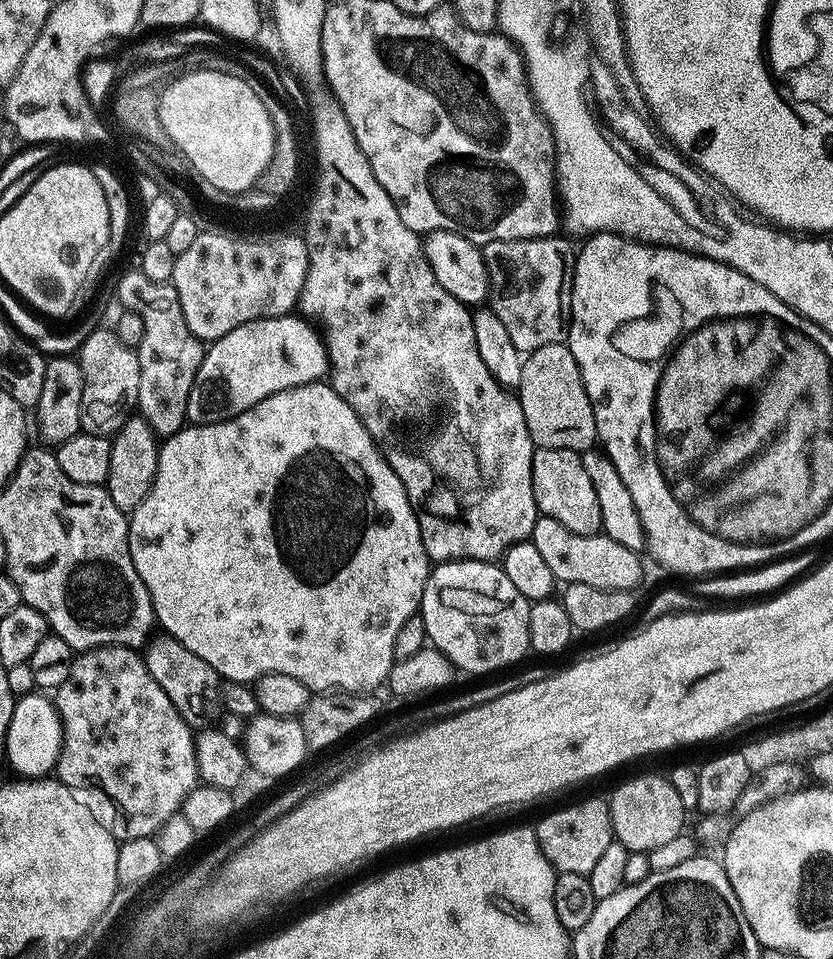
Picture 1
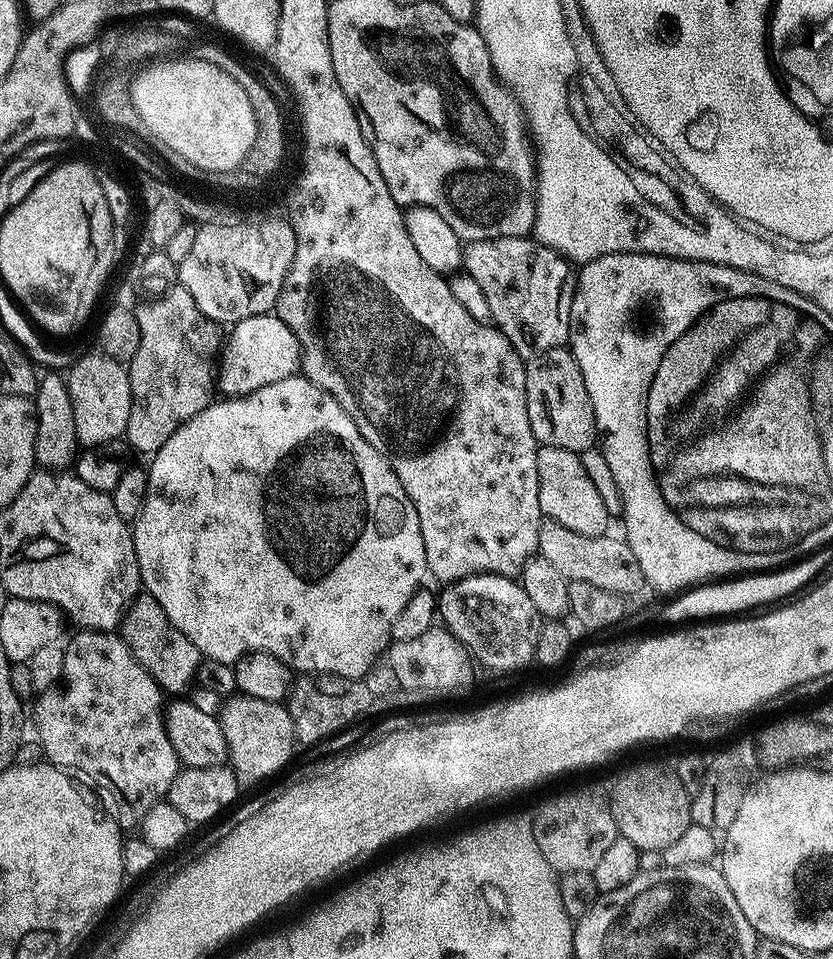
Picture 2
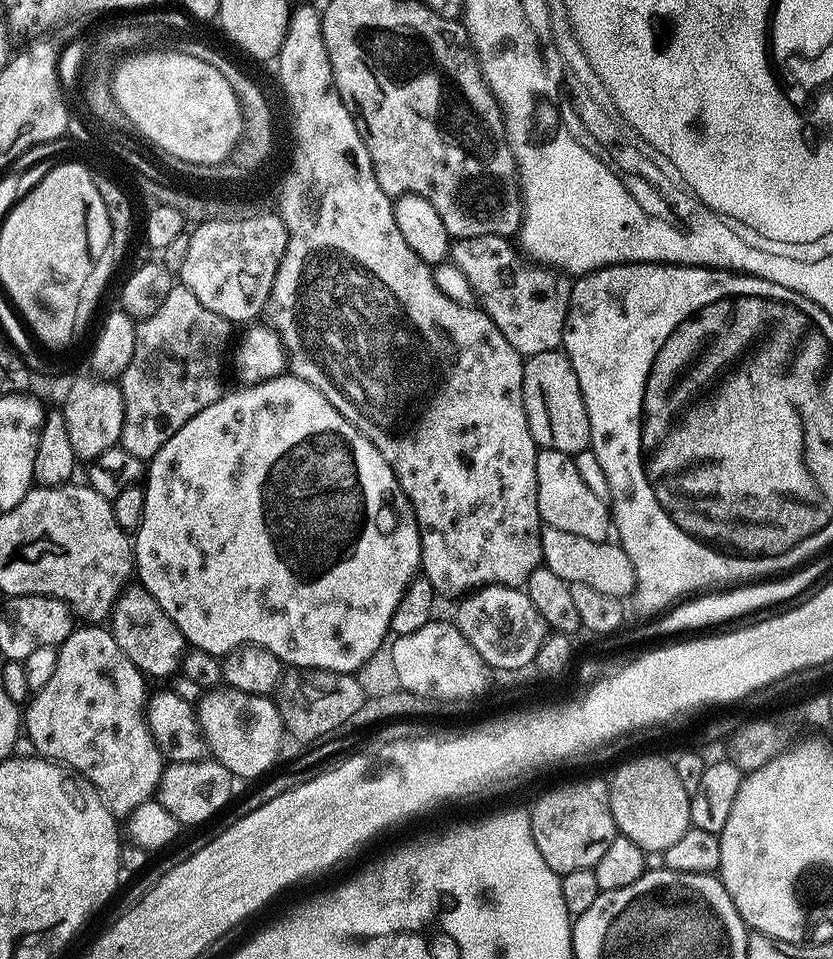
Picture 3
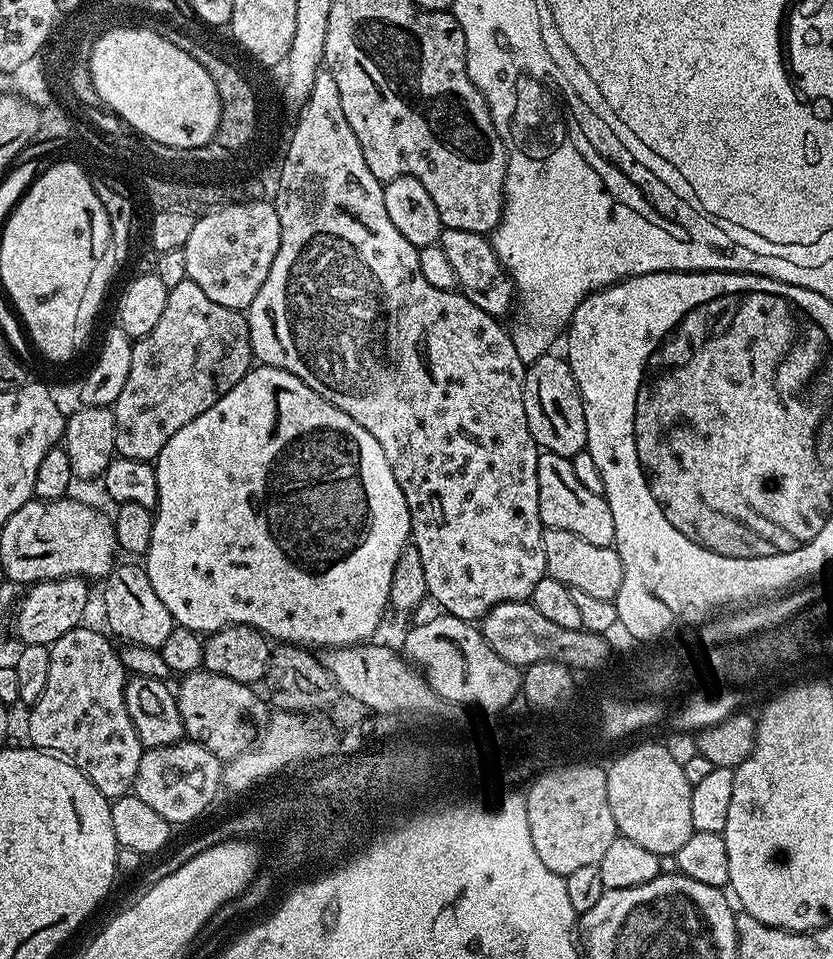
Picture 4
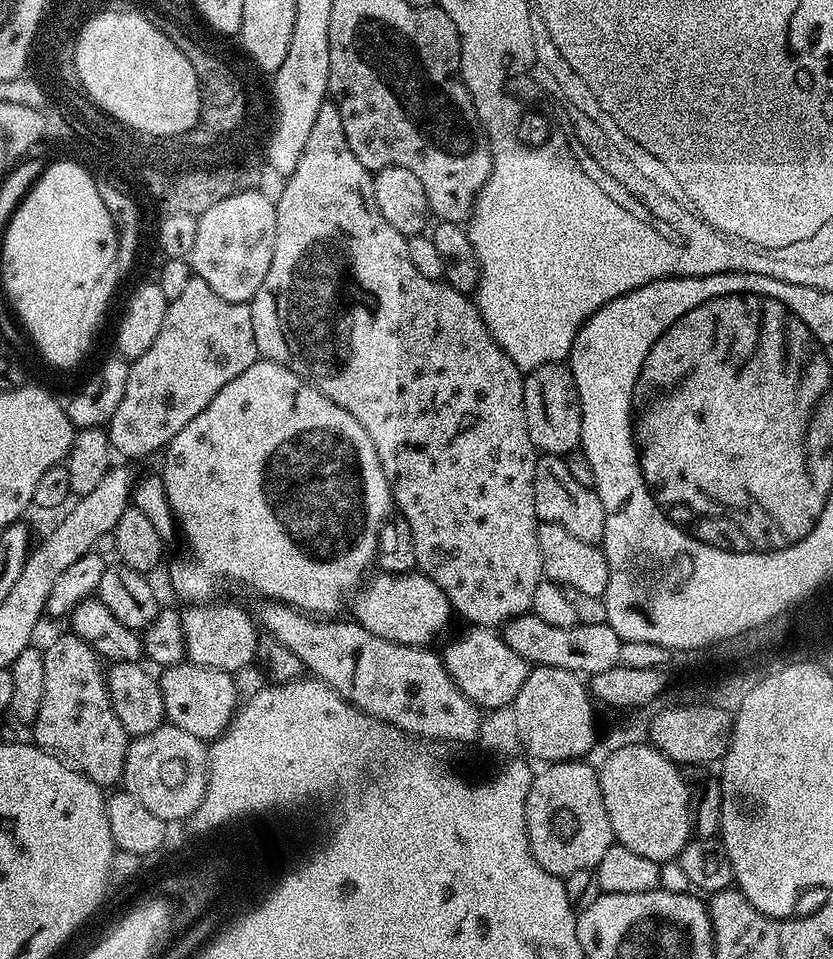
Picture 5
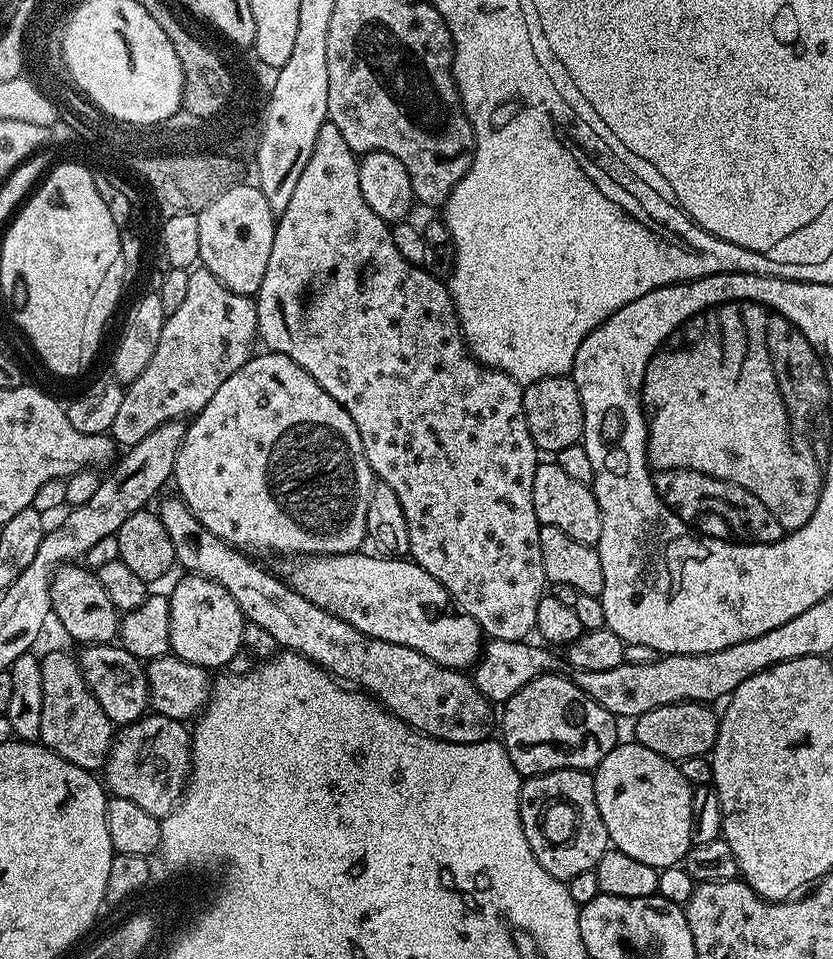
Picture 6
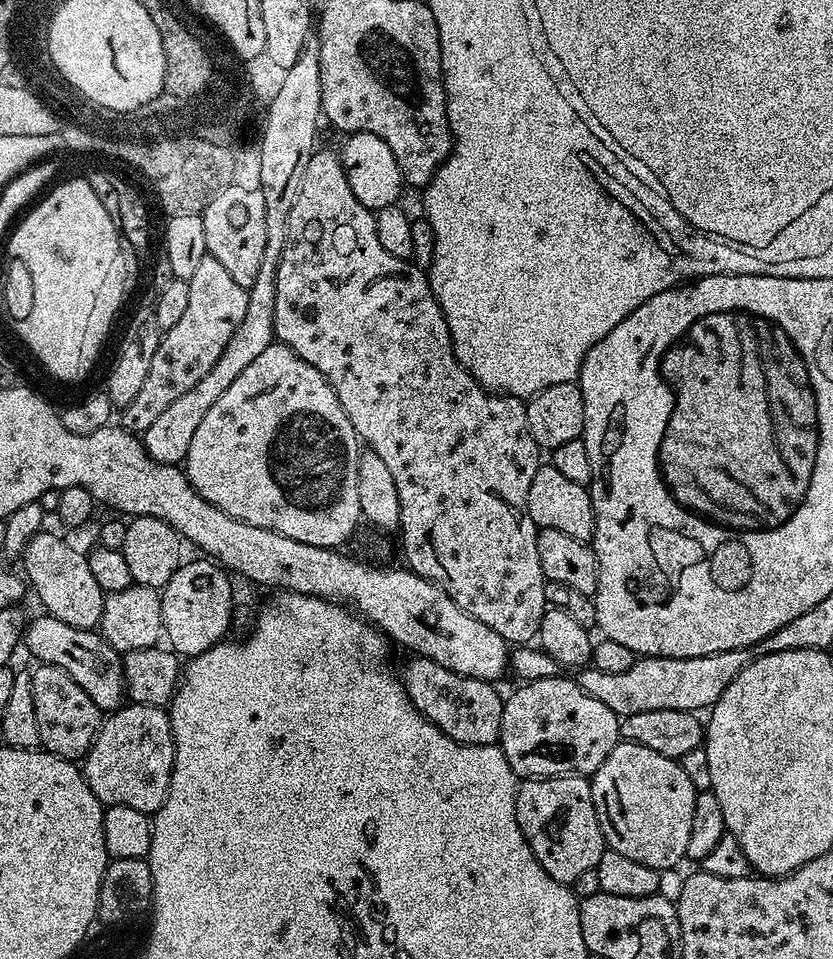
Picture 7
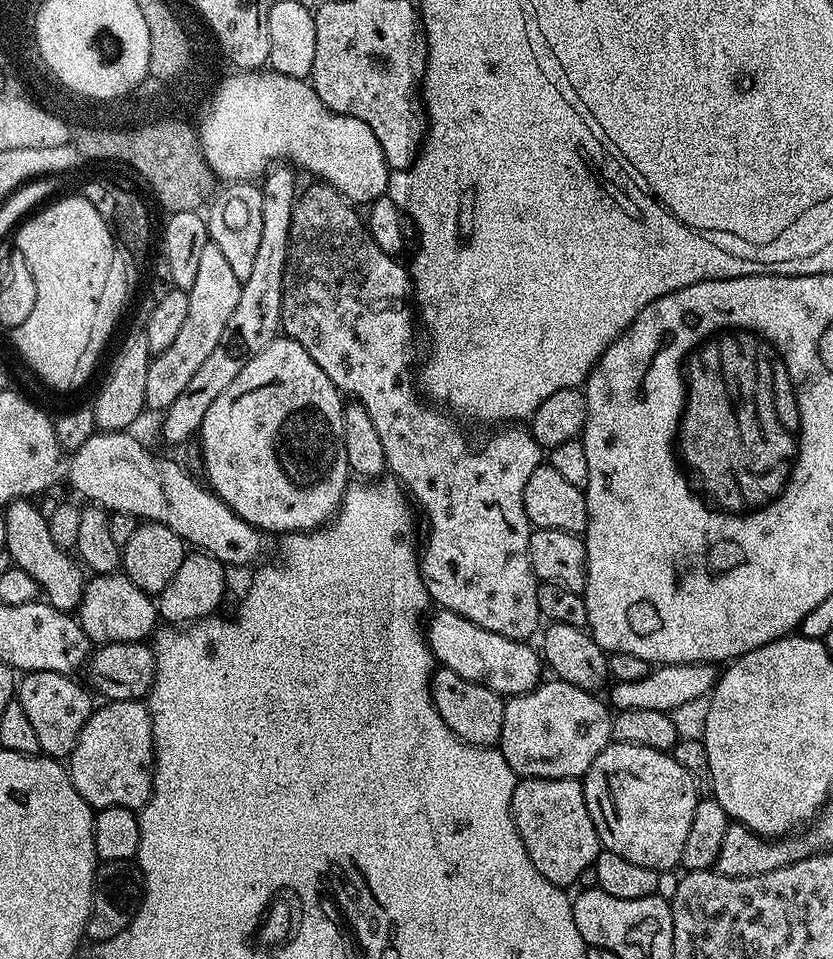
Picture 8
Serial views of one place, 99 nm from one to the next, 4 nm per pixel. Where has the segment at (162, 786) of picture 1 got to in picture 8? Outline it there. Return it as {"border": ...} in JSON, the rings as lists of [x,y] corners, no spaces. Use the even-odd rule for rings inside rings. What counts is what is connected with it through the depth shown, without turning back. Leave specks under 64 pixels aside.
{"border":[[[50,670],[25,672],[19,677],[15,699],[19,700],[22,710],[26,710],[30,717],[41,753],[51,756],[53,760],[63,761],[71,754],[78,742],[78,734],[82,734],[82,726],[86,726],[94,711],[93,693],[81,684],[72,676],[63,676]]]}

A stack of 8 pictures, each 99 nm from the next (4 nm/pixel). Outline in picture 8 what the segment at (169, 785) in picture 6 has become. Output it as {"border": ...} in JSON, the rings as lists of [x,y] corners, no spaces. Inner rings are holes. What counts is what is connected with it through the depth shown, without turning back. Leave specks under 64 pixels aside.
{"border":[[[110,700],[101,703],[82,726],[82,734],[78,734],[78,742],[74,750],[66,758],[66,767],[74,782],[74,790],[82,794],[84,803],[92,809],[122,806],[139,810],[152,797],[152,768],[156,764],[154,754],[154,738],[152,737],[152,719],[144,700]]]}

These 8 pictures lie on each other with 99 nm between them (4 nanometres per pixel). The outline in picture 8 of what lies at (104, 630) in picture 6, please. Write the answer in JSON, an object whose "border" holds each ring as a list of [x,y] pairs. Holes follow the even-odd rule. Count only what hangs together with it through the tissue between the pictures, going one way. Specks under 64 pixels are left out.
{"border":[[[31,499],[13,500],[3,509],[2,519],[6,522],[6,555],[11,563],[34,578],[43,599],[53,604],[59,612],[72,614],[79,609],[84,593],[86,572],[79,559],[71,551],[59,548],[50,538],[47,515],[36,508]]]}

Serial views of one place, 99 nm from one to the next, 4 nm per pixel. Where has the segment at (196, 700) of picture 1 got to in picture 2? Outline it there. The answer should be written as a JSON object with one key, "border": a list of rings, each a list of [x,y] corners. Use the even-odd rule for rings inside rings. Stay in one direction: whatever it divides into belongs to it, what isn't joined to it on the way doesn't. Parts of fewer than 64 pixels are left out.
{"border":[[[141,594],[133,601],[124,618],[122,639],[136,661],[152,675],[156,685],[165,693],[184,694],[197,679],[202,663],[198,646],[194,646],[194,642],[190,642],[186,634],[182,634],[174,622],[166,618],[166,610],[162,610],[152,596]]]}

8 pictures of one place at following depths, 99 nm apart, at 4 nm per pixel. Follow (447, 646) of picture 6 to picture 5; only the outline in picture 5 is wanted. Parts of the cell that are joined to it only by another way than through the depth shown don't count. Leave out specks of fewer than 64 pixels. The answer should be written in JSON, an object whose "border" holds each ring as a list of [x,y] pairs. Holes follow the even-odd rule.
{"border":[[[419,570],[402,574],[380,572],[370,580],[355,593],[356,605],[353,606],[351,615],[355,623],[370,630],[370,634],[378,634],[378,638],[386,638],[395,644],[428,646],[447,626],[448,619],[453,619],[452,604],[446,594]]]}

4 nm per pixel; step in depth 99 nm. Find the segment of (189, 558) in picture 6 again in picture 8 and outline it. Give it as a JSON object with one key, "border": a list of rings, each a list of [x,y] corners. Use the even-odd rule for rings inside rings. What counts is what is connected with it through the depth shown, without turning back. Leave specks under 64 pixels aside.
{"border":[[[443,666],[437,667],[433,671],[430,687],[432,701],[438,714],[442,714],[442,722],[446,722],[448,729],[457,738],[466,741],[467,744],[477,744],[479,748],[491,748],[499,745],[505,697],[478,682],[470,682],[466,678],[462,678],[462,674],[454,674],[454,670]]]}

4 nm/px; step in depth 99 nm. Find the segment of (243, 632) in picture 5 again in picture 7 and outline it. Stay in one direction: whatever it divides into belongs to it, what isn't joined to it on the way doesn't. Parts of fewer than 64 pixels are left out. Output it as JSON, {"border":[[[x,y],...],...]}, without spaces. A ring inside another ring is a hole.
{"border":[[[208,558],[181,563],[178,571],[160,592],[163,635],[171,651],[191,658],[210,650],[229,635],[231,610],[234,605],[229,573]]]}

